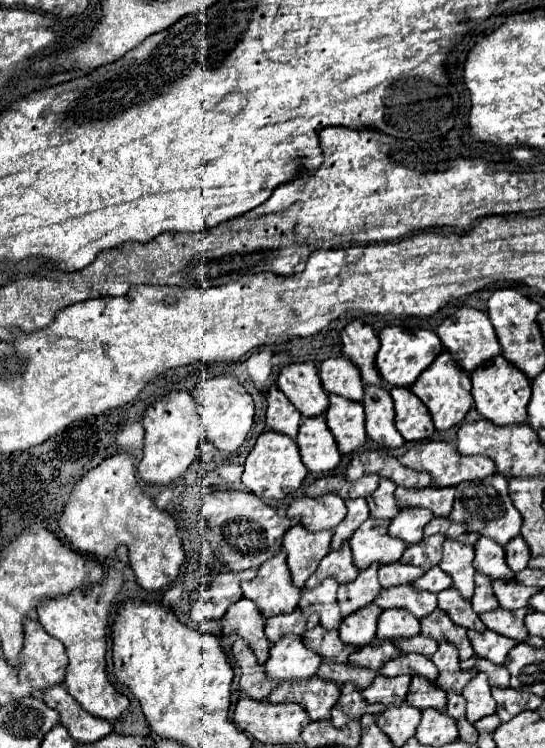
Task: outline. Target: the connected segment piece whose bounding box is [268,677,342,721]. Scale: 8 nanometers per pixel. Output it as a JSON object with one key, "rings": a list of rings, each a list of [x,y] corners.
{"rings":[[[312,677],[312,681],[292,681],[280,683],[270,695],[270,703],[302,703],[308,711],[310,719],[322,719],[330,715],[330,709],[340,697],[342,687],[332,685],[332,681],[320,681],[320,677]]]}

